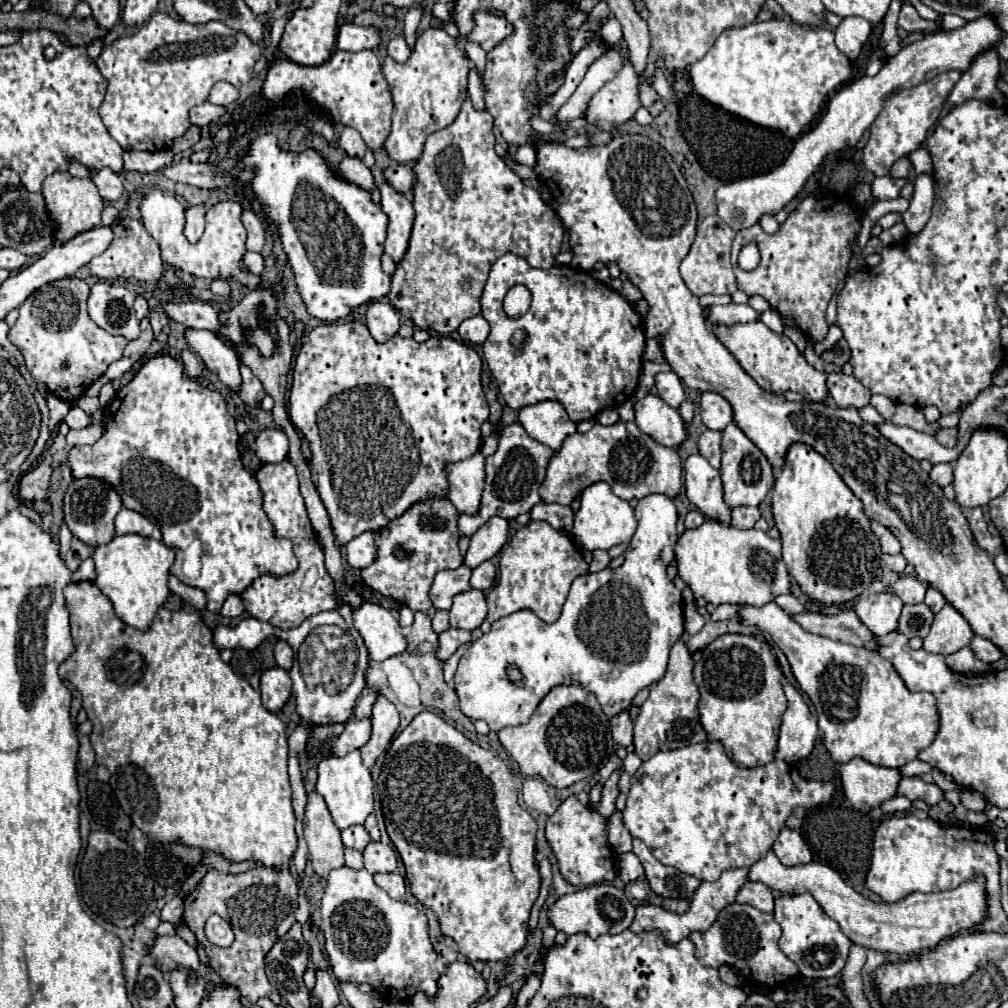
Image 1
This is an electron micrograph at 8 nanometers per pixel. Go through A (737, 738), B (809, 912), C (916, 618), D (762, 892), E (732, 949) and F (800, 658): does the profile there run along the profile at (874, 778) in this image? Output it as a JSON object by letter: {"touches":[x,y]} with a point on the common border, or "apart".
{"A":"apart","B":"apart","C":"apart","D":"apart","E":"apart","F":{"touches":[869,762]}}

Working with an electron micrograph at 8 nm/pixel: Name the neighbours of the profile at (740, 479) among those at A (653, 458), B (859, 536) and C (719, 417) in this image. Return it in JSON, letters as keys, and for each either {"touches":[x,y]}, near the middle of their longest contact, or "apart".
{"A":"apart","B":{"touches":[773,482]},"C":{"touches":[727,425]}}

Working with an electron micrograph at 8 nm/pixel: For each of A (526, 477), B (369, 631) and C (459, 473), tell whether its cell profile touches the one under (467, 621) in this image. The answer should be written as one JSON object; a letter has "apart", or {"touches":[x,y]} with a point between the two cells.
{"A":"apart","B":"apart","C":"apart"}

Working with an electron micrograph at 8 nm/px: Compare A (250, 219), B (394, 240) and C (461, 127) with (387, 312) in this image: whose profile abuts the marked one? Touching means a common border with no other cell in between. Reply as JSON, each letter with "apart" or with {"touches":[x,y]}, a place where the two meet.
{"A":"apart","B":"apart","C":{"touches":[396,310]}}

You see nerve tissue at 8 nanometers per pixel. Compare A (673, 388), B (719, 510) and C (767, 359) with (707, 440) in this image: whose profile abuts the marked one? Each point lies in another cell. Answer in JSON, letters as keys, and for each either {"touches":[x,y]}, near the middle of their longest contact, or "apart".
{"A":"apart","B":{"touches":[708,461]},"C":"apart"}

